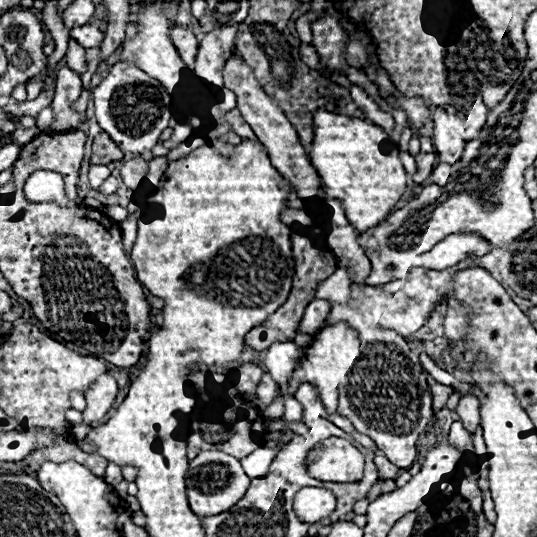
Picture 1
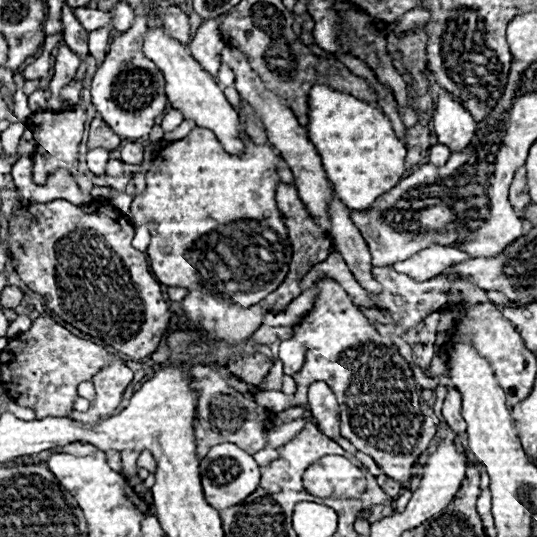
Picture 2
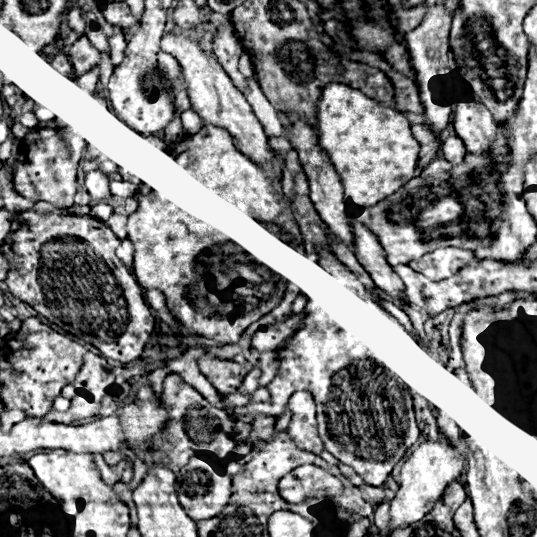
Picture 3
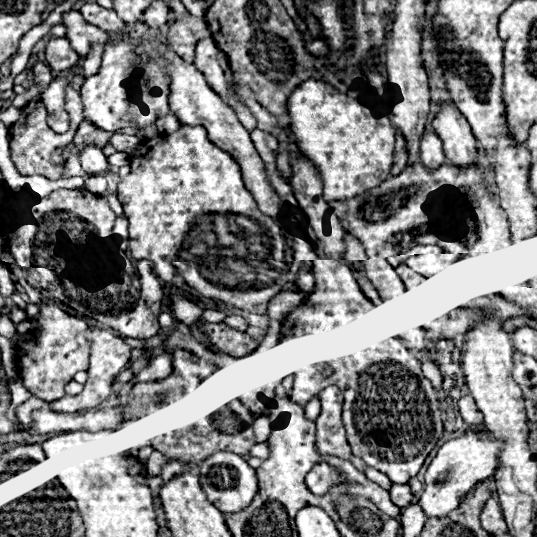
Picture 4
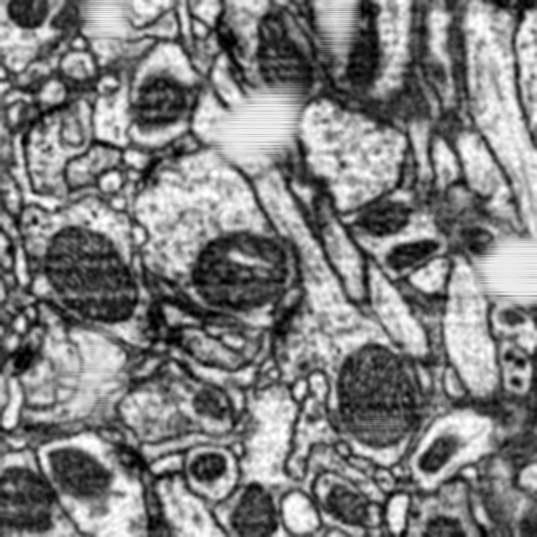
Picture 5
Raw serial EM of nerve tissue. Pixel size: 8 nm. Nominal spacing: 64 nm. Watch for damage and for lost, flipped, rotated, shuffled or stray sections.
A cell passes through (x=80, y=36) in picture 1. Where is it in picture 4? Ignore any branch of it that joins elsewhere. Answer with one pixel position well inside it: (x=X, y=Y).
(x=98, y=16)

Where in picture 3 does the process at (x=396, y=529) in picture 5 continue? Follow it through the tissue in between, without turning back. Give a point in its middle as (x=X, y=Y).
(x=382, y=519)

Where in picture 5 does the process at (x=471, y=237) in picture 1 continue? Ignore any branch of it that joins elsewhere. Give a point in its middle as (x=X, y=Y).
(x=431, y=279)

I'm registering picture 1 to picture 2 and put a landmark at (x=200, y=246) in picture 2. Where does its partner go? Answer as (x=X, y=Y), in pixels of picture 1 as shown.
(x=202, y=265)

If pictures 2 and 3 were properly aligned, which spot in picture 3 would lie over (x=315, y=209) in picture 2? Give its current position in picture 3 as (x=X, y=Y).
(x=327, y=210)

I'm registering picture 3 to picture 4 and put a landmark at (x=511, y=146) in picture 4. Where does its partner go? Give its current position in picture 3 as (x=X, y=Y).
(x=534, y=145)

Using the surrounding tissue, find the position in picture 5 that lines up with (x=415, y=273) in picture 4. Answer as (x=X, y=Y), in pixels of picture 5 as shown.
(x=412, y=286)

